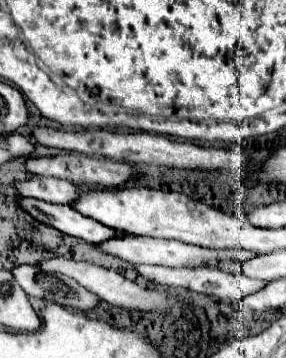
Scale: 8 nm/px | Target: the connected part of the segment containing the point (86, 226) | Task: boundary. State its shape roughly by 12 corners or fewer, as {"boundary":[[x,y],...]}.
{"boundary":[[24,197],[20,207],[40,223],[100,245],[122,231],[74,207]]}

